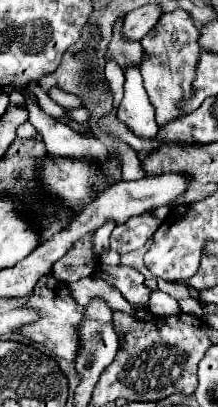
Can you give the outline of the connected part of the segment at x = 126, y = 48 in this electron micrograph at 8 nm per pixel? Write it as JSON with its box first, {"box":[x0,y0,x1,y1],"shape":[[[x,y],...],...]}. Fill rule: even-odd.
{"box":[105,19,143,67],"shape":[[[117,19],[113,23],[113,41],[109,43],[109,51],[105,53],[105,57],[111,57],[123,67],[127,63],[139,65],[143,51],[141,51],[141,43],[137,41],[125,41],[125,37],[121,37],[121,19]]]}

